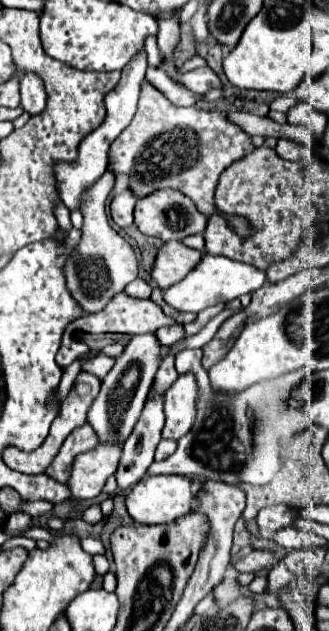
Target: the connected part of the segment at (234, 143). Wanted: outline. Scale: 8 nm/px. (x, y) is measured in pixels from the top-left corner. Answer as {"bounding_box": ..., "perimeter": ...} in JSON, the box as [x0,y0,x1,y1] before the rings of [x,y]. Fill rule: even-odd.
{"bounding_box":[108,80,254,216],"perimeter":[[[144,80],[138,110],[132,122],[110,146],[108,170],[116,176],[128,174],[128,186],[138,198],[172,188],[192,198],[204,216],[212,216],[218,214],[214,190],[220,174],[230,164],[248,156],[252,150],[254,146],[250,136],[230,122],[224,112],[200,110],[196,106],[178,108],[160,90]]]}

